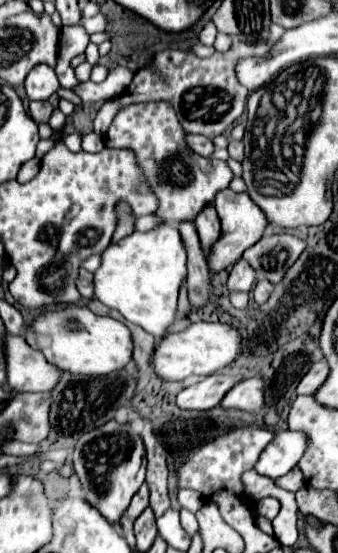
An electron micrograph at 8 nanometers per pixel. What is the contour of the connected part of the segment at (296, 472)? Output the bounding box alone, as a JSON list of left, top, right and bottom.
[276,466,304,492]

